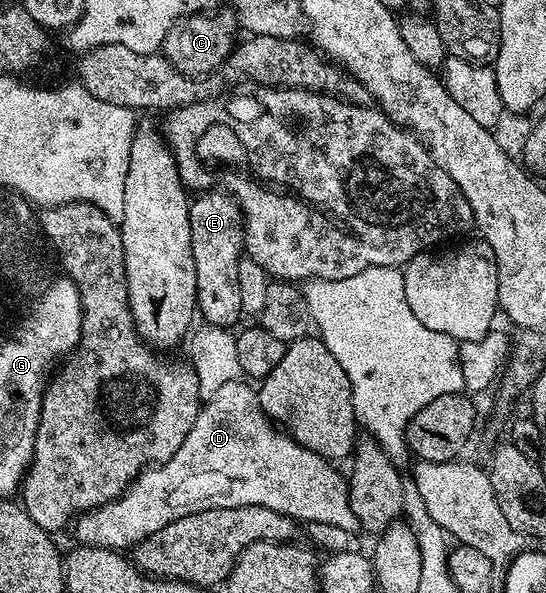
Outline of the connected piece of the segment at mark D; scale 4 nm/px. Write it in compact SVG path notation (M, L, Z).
M235 381L224 385L224 389L220 389L216 394L209 396L202 404L202 410L198 412L196 421L192 425L192 429L188 433L188 437L184 437L184 445L180 445L180 449L176 449L176 453L172 453L172 457L168 461L157 464L145 471L126 488L125 493L119 499L113 499L111 503L105 503L103 507L98 507L94 511L87 511L86 514L78 516L73 524L72 532L78 538L79 544L88 547L112 547L115 549L132 549L140 541L144 541L148 537L152 537L152 533L156 533L160 529L164 529L164 525L168 525L172 521L176 521L180 517L188 517L192 513L200 513L204 509L224 509L225 507L239 507L240 505L264 505L264 509L276 509L276 513L284 513L290 519L301 521L303 519L306 525L312 523L324 523L326 525L337 525L340 529L348 529L357 532L359 530L356 521L356 513L352 513L352 505L350 504L350 489L347 480L337 471L335 464L329 459L325 459L322 455L317 455L312 449L308 449L305 445L300 444L287 433L285 430L279 429L272 422L269 415L263 411L262 406L258 404L257 390L249 382Z

